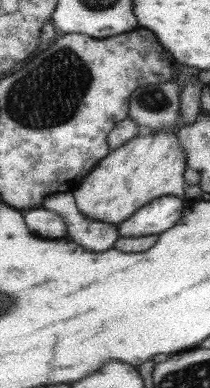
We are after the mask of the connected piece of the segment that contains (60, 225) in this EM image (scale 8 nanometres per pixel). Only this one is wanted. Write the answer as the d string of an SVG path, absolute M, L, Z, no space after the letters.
M41 206L27 210L23 220L32 233L43 238L61 238L67 236L67 223L59 214L44 210Z

